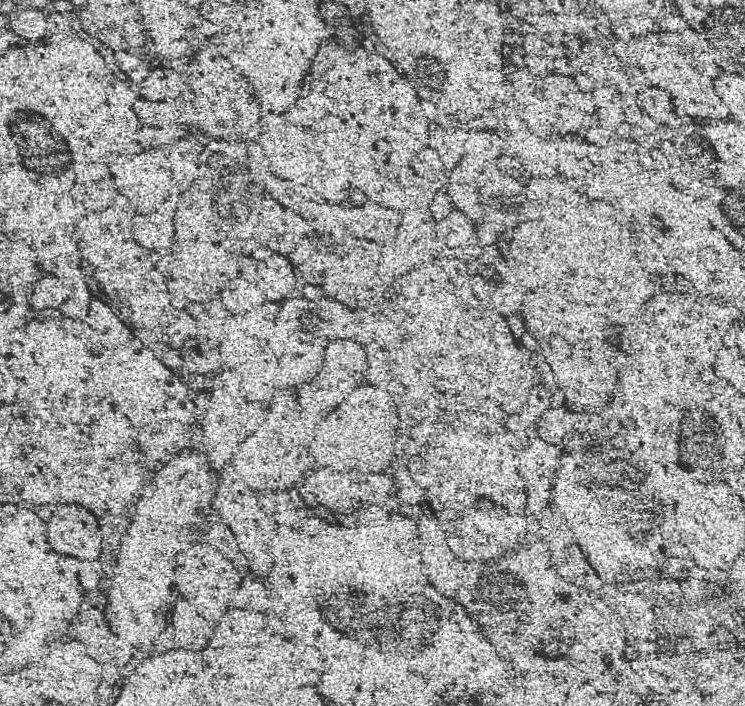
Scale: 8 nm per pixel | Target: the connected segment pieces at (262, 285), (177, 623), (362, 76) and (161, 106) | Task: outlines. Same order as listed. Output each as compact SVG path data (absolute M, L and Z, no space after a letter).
M272 252L266 260L258 262L256 288L264 300L282 302L296 286L298 278L288 256Z
M176 598L172 603L172 638L181 650L198 652L208 644L210 624L194 610L192 602L184 598Z
M364 50L344 56L324 78L304 78L298 98L284 112L264 112L258 126L264 132L262 148L270 160L274 174L284 182L312 188L322 200L342 204L350 192L360 190L368 200L382 208L406 212L412 208L426 210L436 194L436 184L414 174L412 160L428 148L430 120L422 114L422 102L412 88L402 80L398 70L382 56L366 54Z
M136 98L134 102L134 114L140 122L140 126L160 128L168 124L176 124L180 120L178 104L172 102L146 102L144 98Z

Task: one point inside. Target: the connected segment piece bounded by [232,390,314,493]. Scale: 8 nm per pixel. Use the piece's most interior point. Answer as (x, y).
(270, 462)

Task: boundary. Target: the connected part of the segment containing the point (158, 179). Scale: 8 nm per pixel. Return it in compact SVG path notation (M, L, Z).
M146 150L138 154L128 156L110 156L108 168L112 172L112 182L120 196L124 196L140 214L154 212L168 196L168 190L172 186L172 174L170 174L170 162L166 152L162 150Z

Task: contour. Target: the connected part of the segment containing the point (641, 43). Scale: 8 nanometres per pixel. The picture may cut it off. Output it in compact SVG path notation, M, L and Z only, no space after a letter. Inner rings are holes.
M640 38L634 52L642 74L648 84L664 88L670 94L674 112L678 118L706 118L706 120L728 120L728 110L720 104L712 82L716 78L716 64L700 50L678 50L660 44L656 38Z

